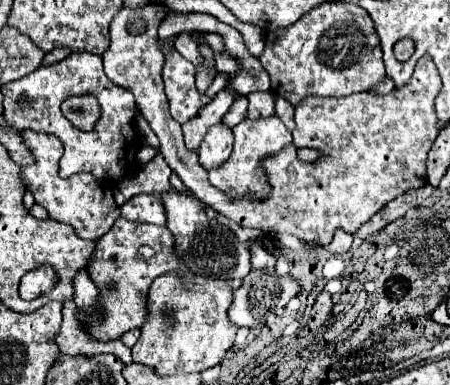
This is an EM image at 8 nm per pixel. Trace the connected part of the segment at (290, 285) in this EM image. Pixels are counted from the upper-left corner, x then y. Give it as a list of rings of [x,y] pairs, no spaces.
[[[251,270],[249,276],[245,278],[245,286],[233,292],[233,302],[229,306],[229,320],[235,326],[253,328],[257,324],[263,324],[269,312],[277,312],[279,308],[283,308],[295,294],[299,294],[299,282],[295,278],[269,274],[267,270]]]

